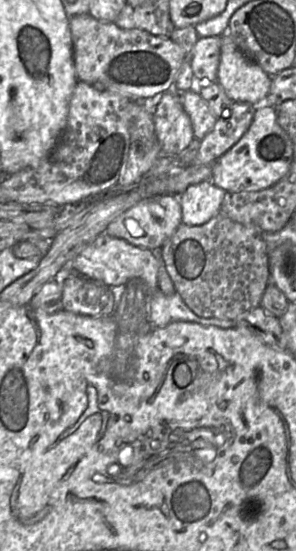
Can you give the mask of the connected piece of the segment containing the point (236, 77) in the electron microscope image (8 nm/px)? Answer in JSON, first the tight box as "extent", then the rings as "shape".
{"extent":[217,32,272,105],"shape":[[[226,32],[221,35],[217,82],[233,102],[260,105],[266,102],[272,76],[247,58]]]}

